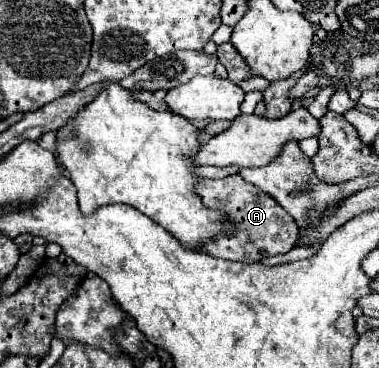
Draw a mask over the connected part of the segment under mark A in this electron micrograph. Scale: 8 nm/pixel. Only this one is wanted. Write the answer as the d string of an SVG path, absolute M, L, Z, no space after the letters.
M230 175L224 179L200 179L194 185L194 191L202 197L202 203L210 209L222 211L232 225L230 233L218 233L204 241L202 251L212 257L222 257L228 261L242 261L242 263L256 263L268 255L286 253L298 241L298 225L292 215L288 215L270 195L254 189L238 175Z

